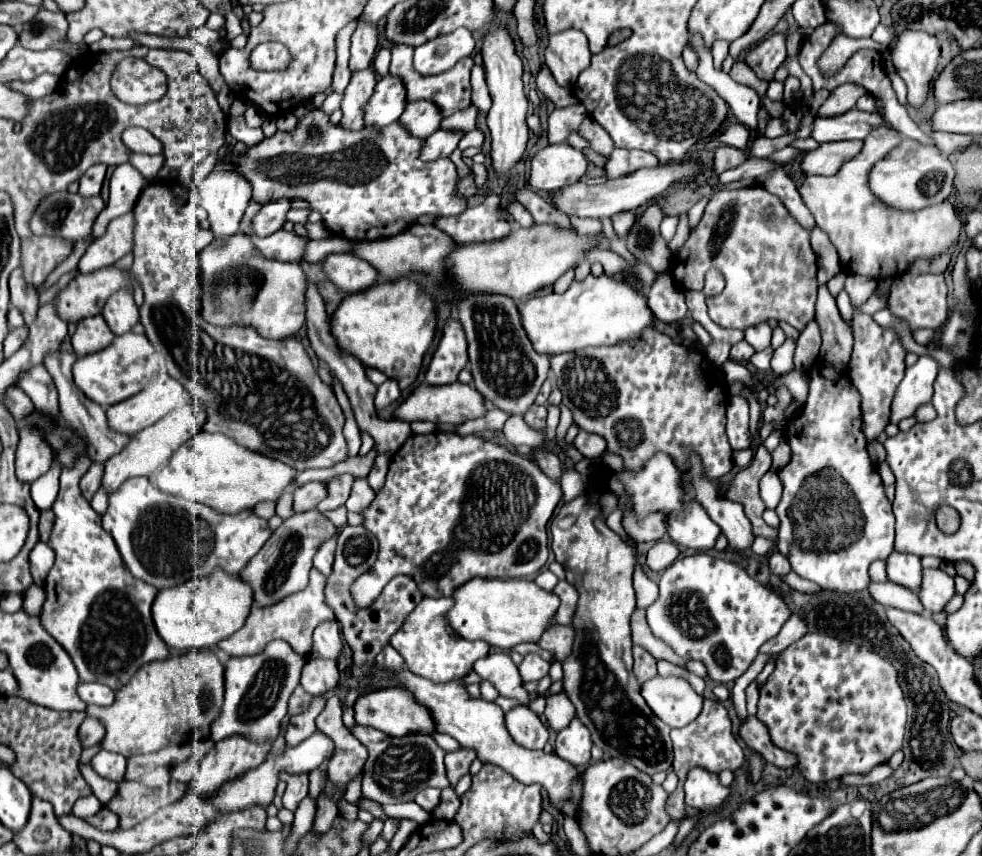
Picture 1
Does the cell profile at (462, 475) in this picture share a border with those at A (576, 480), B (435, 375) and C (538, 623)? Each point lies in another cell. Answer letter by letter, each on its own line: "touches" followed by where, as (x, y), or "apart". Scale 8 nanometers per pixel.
A: touches (561, 491)
B: apart
C: touches (489, 578)

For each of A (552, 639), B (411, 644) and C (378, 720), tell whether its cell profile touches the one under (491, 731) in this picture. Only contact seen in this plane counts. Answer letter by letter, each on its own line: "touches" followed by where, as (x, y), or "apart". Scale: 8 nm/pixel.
A: apart
B: touches (430, 679)
C: touches (422, 705)

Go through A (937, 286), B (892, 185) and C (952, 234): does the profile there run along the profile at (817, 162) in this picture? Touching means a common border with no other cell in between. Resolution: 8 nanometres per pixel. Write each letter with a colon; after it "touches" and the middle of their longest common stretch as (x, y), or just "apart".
A: apart
B: apart
C: touches (841, 167)

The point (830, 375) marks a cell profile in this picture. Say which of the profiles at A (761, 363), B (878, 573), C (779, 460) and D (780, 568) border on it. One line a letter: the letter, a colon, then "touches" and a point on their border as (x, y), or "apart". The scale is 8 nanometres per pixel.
A: apart
B: touches (870, 565)
C: touches (790, 453)
D: touches (786, 558)

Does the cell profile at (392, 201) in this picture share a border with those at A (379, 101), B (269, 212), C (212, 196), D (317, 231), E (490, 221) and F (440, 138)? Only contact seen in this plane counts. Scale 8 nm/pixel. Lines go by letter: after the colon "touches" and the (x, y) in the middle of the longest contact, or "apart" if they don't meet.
A: touches (382, 128)
B: touches (275, 201)
C: touches (241, 177)
D: touches (327, 227)
E: touches (452, 215)
F: touches (430, 160)

